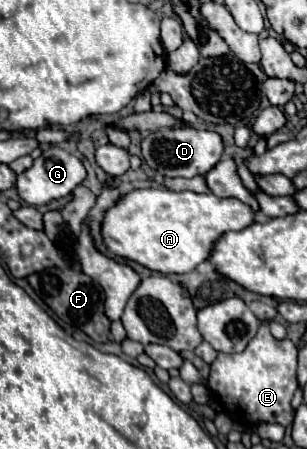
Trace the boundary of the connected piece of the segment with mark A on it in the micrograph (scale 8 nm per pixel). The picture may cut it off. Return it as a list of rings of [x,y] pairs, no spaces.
[[[144,188],[128,192],[106,212],[102,234],[106,248],[122,258],[136,260],[154,272],[186,274],[210,258],[222,234],[244,230],[254,224],[254,216],[256,212],[238,198]]]

